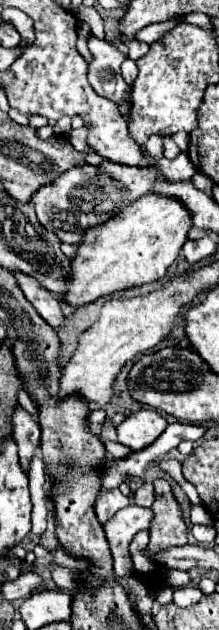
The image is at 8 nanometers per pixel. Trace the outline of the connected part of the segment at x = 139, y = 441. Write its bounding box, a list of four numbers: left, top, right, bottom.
[116,410,168,450]

